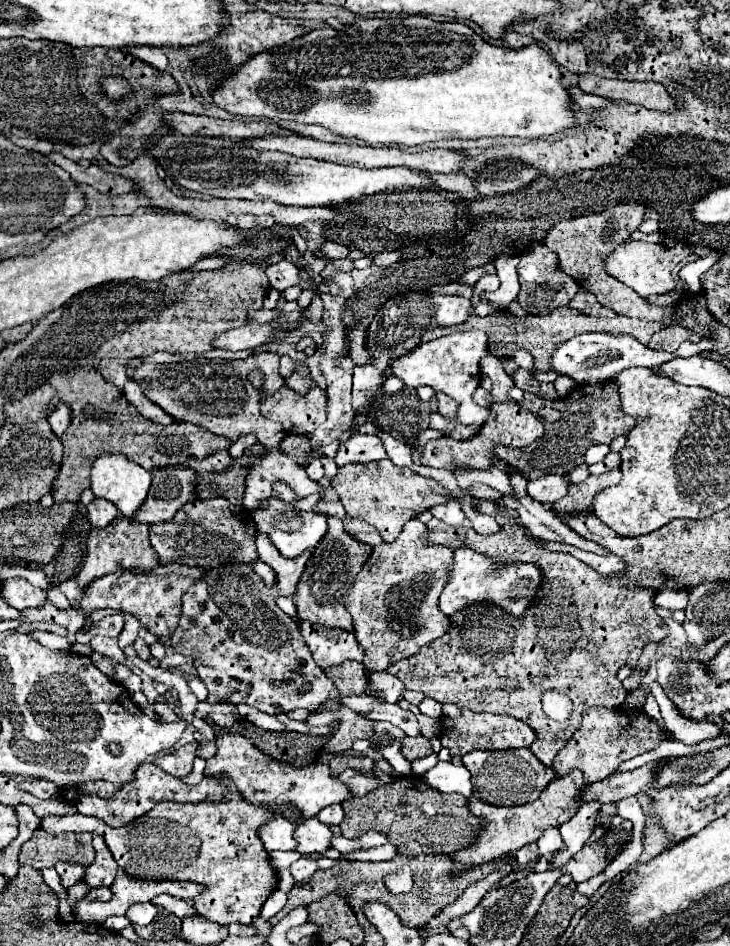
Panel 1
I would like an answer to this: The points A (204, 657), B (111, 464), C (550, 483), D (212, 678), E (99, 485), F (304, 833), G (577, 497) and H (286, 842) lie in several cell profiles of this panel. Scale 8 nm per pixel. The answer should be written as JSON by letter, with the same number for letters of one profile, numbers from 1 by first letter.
{"A":1,"B":2,"C":3,"D":1,"E":2,"F":4,"G":5,"H":6}

